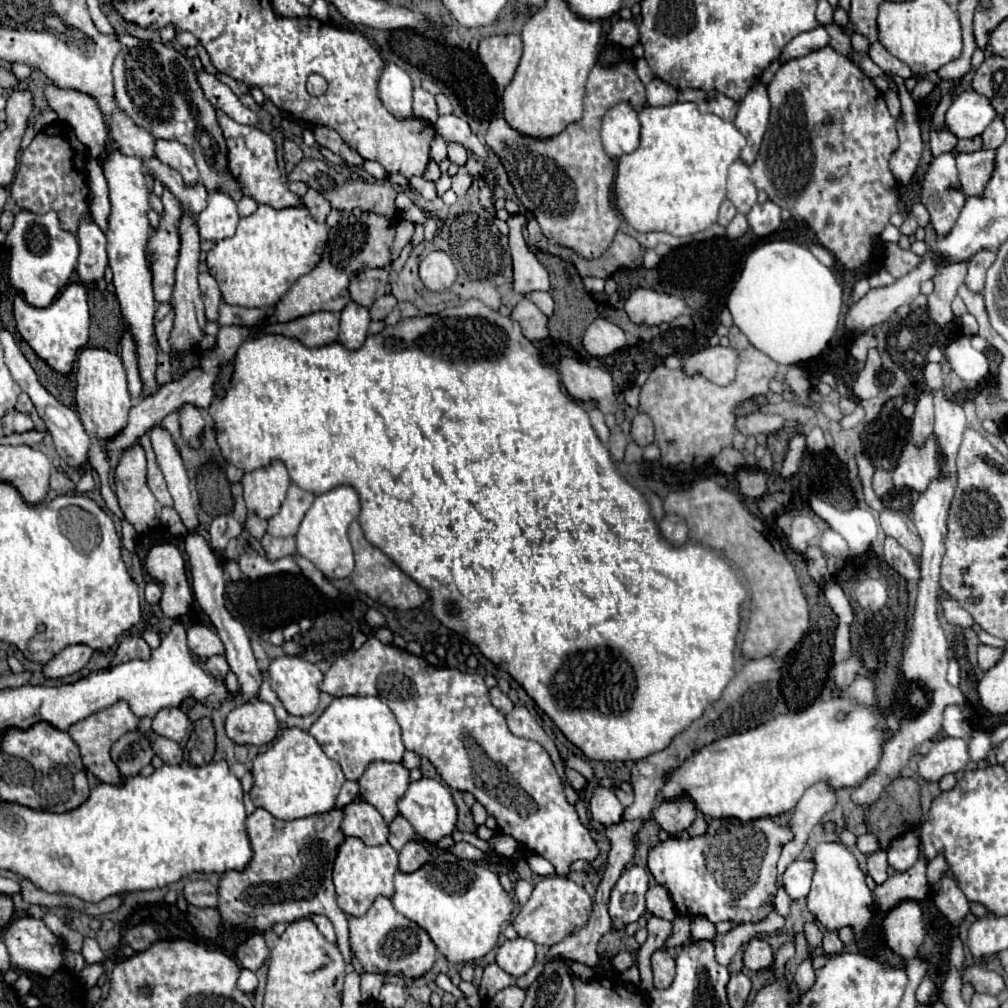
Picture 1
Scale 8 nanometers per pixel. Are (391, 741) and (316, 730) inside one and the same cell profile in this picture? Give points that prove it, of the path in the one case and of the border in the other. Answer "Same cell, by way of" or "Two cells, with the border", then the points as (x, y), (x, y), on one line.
Same cell, by way of (369, 734), (329, 737)

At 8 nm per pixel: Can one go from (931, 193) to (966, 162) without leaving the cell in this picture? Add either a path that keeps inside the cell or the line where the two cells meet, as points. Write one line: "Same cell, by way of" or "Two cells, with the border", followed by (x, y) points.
Two cells, with the border (954, 153), (956, 167), (959, 173), (959, 190), (962, 193), (964, 193), (964, 195), (966, 195), (967, 198)

